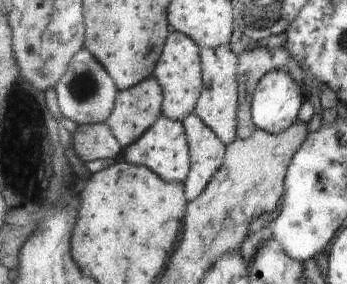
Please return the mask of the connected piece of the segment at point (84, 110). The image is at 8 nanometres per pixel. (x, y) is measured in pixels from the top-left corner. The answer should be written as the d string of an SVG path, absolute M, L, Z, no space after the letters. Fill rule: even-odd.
M85 48L79 50L78 54L74 54L72 59L66 74L62 76L61 82L55 87L60 112L77 125L106 123L114 110L119 91L114 80Z

